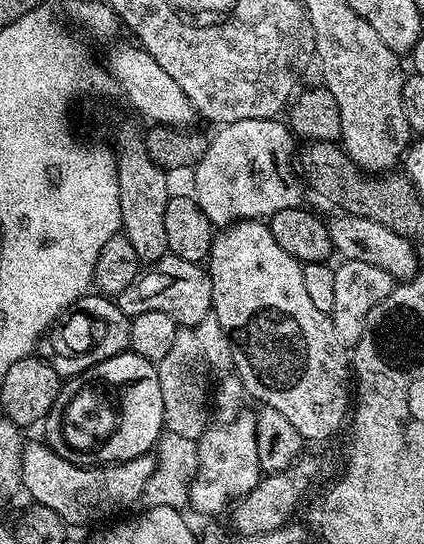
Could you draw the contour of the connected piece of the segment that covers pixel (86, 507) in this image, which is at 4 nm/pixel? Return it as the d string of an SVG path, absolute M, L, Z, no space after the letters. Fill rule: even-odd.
M29 442L23 450L21 483L24 491L30 492L36 503L51 506L55 514L65 519L66 525L93 523L96 525L98 522L116 517L121 514L116 512L131 507L133 503L136 505L155 469L157 469L157 458L153 454L146 454L122 464L86 466L64 460L44 442L38 444ZM108 516L113 517L108 518ZM96 520L101 521L96 522Z

